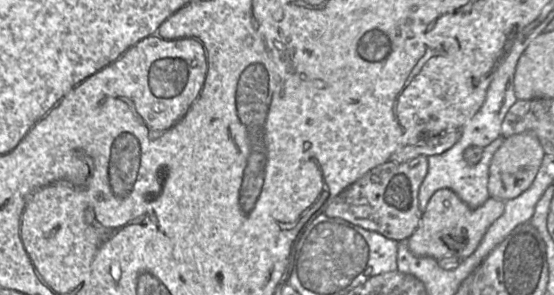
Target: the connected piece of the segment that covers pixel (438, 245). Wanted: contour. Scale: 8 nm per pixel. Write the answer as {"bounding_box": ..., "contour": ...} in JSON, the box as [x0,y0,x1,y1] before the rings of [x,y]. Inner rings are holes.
{"bounding_box":[407,189,505,261],"contour":[[[439,189],[429,199],[419,225],[407,239],[408,248],[416,256],[436,260],[453,256],[462,261],[476,250],[489,226],[503,214],[504,209],[505,201],[492,197],[480,207],[471,209],[451,189]]]}

